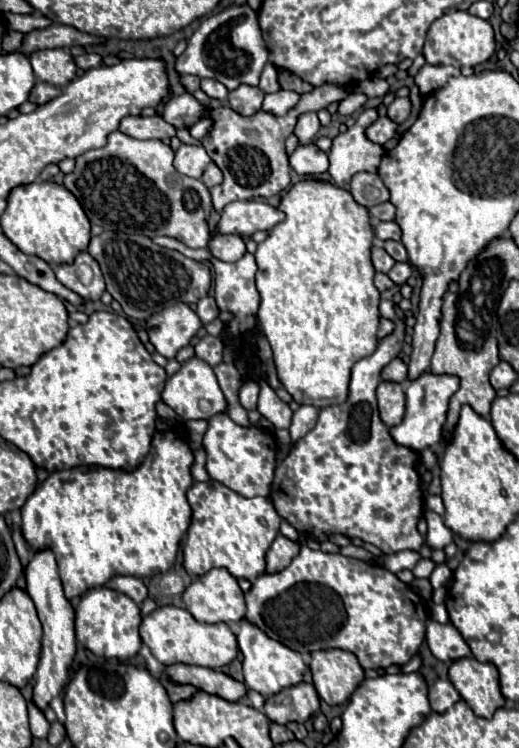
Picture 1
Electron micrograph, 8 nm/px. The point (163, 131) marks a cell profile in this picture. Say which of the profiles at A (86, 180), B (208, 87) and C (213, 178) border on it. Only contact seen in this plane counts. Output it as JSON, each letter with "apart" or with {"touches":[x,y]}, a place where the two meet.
{"A":{"touches":[132,136]},"B":"apart","C":"apart"}

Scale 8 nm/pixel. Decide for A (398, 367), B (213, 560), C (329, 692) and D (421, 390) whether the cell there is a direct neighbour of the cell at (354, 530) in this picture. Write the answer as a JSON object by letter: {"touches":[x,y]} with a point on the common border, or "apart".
{"A":{"touches":[384,366]},"B":{"touches":[274,508]},"C":"apart","D":{"touches":[402,444]}}

